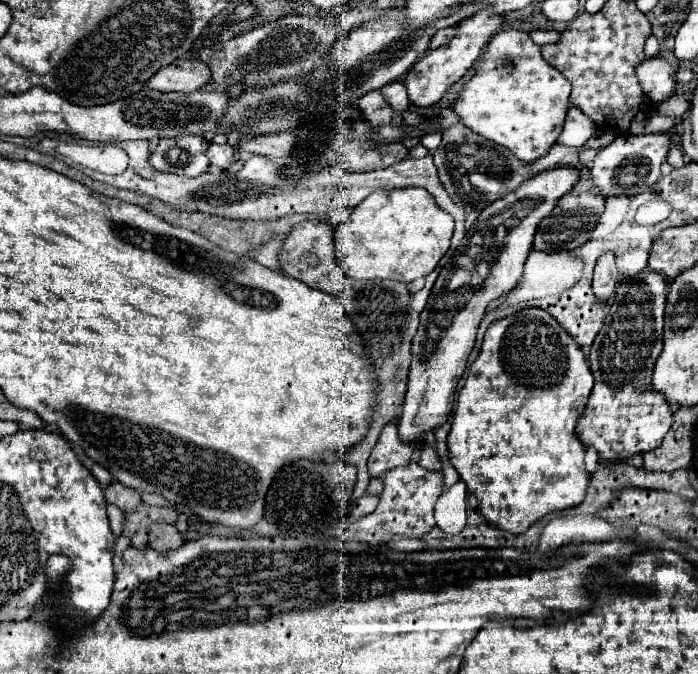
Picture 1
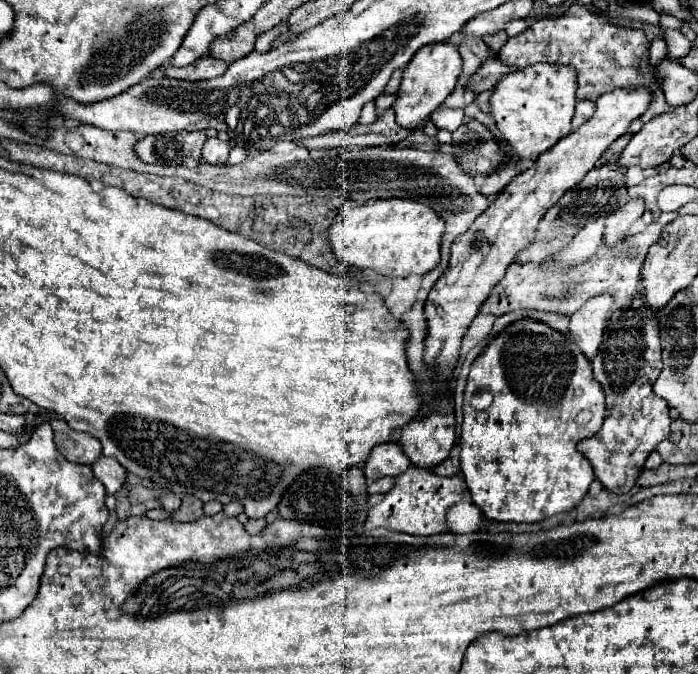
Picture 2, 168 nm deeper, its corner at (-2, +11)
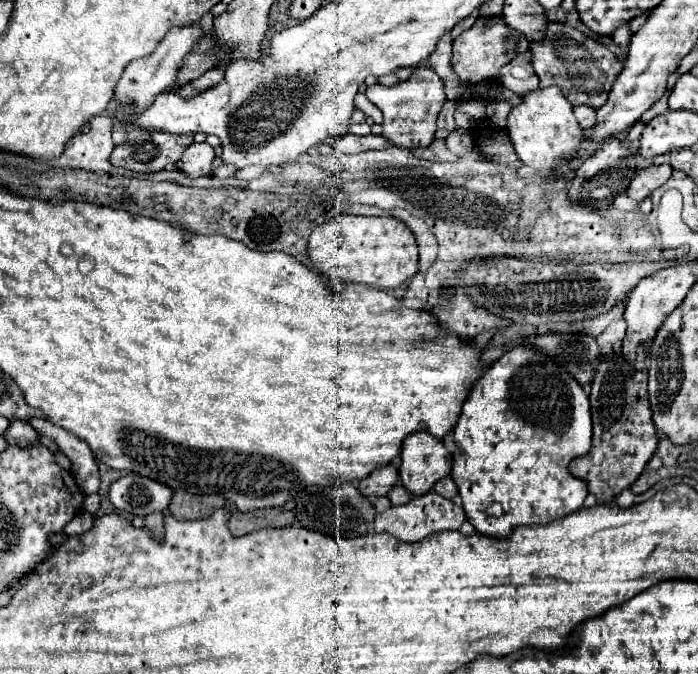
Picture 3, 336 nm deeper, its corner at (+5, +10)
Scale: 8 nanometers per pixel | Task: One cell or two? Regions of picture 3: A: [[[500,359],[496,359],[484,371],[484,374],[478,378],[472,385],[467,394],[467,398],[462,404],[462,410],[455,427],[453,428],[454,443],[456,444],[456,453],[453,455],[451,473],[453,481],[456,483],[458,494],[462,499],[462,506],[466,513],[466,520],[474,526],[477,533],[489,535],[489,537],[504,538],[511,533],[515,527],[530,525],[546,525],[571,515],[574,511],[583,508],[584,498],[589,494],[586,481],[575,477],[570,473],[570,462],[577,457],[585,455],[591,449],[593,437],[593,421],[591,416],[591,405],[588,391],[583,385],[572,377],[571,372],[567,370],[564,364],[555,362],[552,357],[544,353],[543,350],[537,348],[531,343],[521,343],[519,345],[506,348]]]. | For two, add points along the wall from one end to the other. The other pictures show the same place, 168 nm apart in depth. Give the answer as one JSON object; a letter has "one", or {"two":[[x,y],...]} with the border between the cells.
{"A":"one"}

